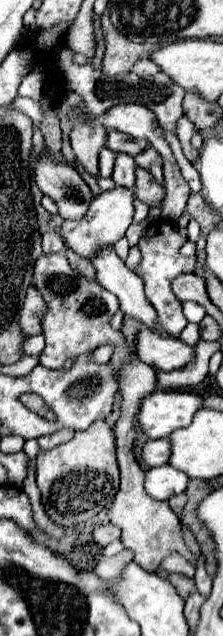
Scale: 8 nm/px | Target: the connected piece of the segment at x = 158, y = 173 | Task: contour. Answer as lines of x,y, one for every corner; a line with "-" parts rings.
153,146
145,148
145,152
139,152
135,162
137,162
137,166
149,170
159,184
163,184
163,160
161,160
159,152

